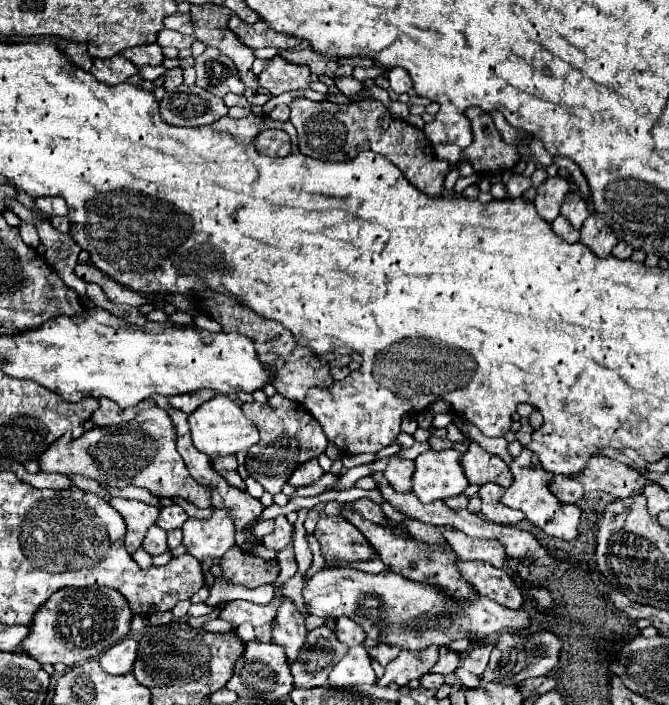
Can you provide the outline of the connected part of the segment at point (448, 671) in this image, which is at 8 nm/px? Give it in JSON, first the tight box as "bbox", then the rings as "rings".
{"bbox":[430,647,460,675],"rings":[[[440,647],[440,659],[436,661],[436,665],[430,669],[430,673],[440,673],[440,675],[452,675],[454,669],[460,665],[460,657],[458,653]]]}

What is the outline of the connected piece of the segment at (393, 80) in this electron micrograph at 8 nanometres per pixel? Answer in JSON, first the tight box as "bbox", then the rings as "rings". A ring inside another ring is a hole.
{"bbox":[388,67,412,95],"rings":[[[402,67],[390,69],[388,79],[390,79],[390,87],[392,87],[398,95],[412,89],[412,79],[410,79],[410,75],[406,73],[406,69],[402,69]]]}

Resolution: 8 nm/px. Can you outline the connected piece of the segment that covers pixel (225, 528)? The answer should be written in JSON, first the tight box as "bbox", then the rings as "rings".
{"bbox":[182,509,234,559],"rings":[[[214,509],[208,519],[188,519],[182,531],[182,543],[196,559],[220,559],[220,555],[234,547],[234,521],[226,509]]]}

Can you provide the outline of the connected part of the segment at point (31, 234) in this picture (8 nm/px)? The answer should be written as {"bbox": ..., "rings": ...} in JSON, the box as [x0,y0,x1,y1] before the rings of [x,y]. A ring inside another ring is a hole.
{"bbox":[20,223,40,249],"rings":[[[22,223],[22,225],[20,225],[20,235],[22,235],[22,239],[24,239],[32,249],[38,247],[40,239],[38,239],[38,233],[36,233],[36,227],[34,227],[34,225]]]}

